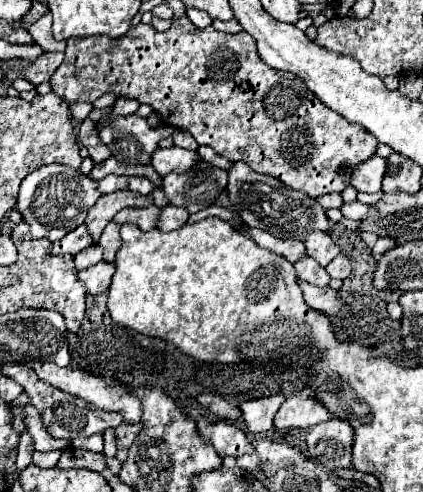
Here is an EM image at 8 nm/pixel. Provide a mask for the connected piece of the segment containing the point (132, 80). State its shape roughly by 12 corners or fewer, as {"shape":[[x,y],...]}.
{"shape":[[246,31],[70,39],[52,91],[146,103],[312,199],[374,135]]}

